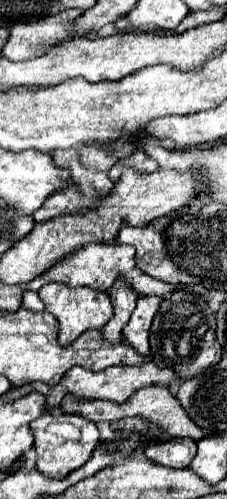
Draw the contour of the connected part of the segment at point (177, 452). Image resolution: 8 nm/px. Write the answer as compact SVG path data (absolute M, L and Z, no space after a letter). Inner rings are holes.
M168 439L164 443L150 443L144 449L146 457L154 463L160 463L164 467L172 467L172 469L180 469L180 467L188 467L190 461L194 459L196 453L196 441L194 439ZM174 457L186 457L186 461L172 461Z

